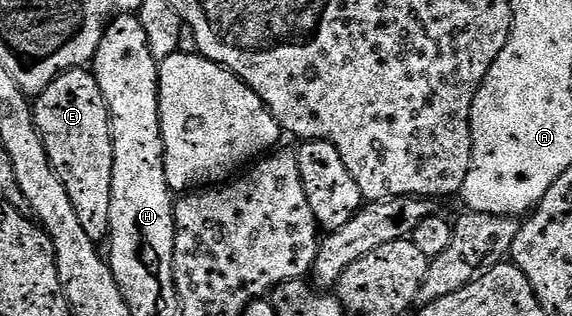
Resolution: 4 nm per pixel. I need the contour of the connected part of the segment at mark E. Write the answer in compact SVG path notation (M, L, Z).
M92 70L63 71L58 79L52 79L45 86L45 90L36 96L33 103L33 116L35 125L43 137L43 145L47 145L47 157L51 157L51 165L57 170L67 189L67 197L71 197L71 205L75 205L75 213L79 213L79 222L83 224L87 237L91 237L94 241L108 240L111 225L113 142L109 110L103 101L103 93L95 81Z

